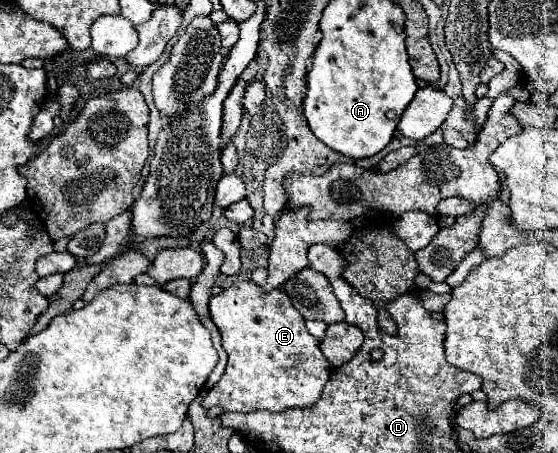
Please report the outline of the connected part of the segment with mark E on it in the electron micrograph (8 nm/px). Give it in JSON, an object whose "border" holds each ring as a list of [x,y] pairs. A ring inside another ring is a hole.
{"border":[[[236,281],[220,295],[210,299],[210,317],[222,333],[222,347],[228,353],[228,365],[222,379],[206,393],[206,407],[222,407],[232,413],[250,411],[284,411],[290,407],[312,407],[330,377],[330,363],[318,347],[318,339],[312,337],[304,325],[304,317],[292,307],[290,297],[282,289],[264,293],[252,281]]]}

